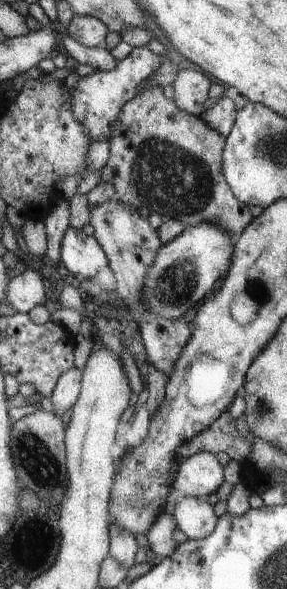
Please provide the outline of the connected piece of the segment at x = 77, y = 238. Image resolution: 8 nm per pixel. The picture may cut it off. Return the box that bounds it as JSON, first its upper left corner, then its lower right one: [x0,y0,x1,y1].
[58,226,108,280]

